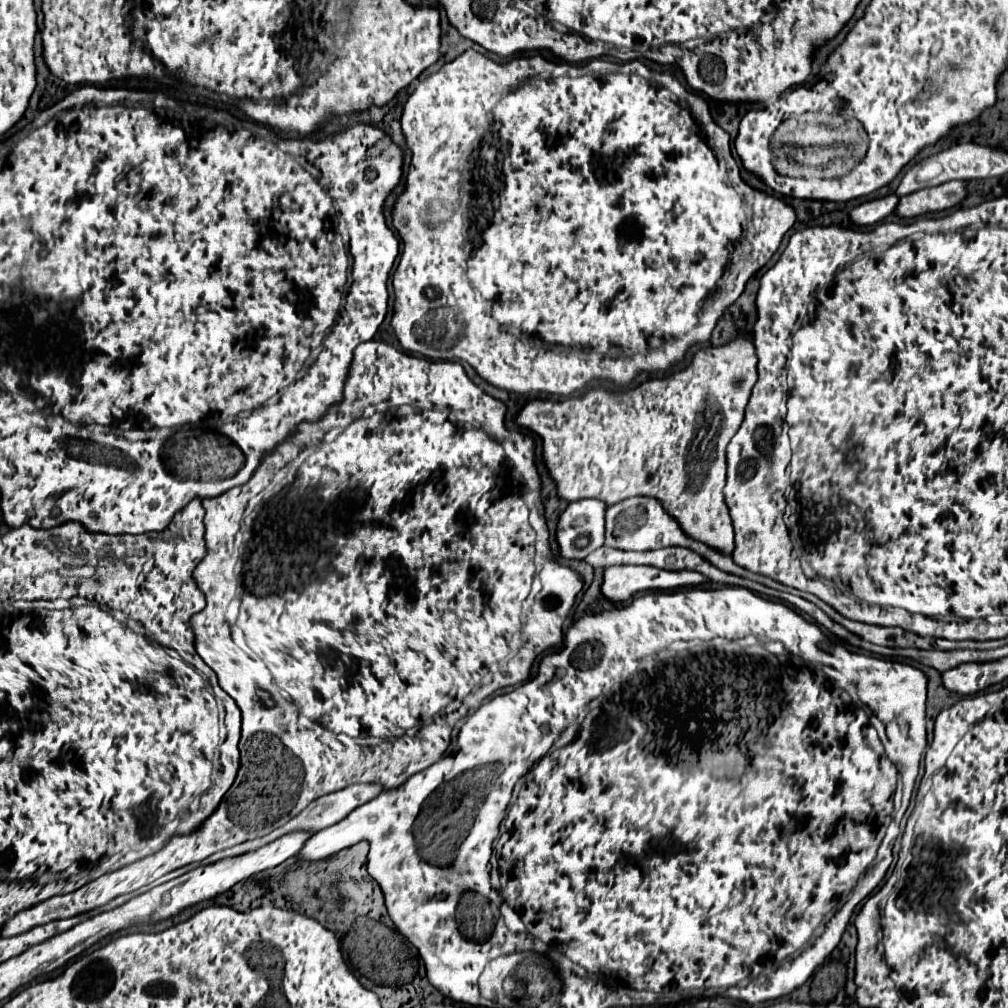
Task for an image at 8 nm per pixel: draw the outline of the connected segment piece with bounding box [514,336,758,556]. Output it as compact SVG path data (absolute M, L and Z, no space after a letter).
M738 336L726 346L698 350L688 368L668 378L652 378L620 392L596 386L582 398L568 398L564 402L528 400L518 410L514 424L518 428L528 428L542 438L542 460L556 484L560 500L574 502L582 498L598 498L610 508L632 496L652 496L662 502L662 508L678 522L688 538L698 540L724 556L732 556L734 528L722 492L726 482L726 446L744 418L752 386L758 378L756 362L758 358L752 340Z

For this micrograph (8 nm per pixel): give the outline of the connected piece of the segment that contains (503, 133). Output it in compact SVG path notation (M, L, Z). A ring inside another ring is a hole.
M466 50L462 56L458 56L456 60L444 64L436 74L428 76L424 82L420 82L416 86L416 90L412 92L412 96L406 100L404 104L404 112L402 112L402 130L404 130L404 136L406 136L406 144L410 146L412 150L412 164L410 164L410 176L406 180L406 190L402 192L402 196L398 198L396 206L394 206L394 228L398 230L400 238L402 238L402 244L404 244L404 252L402 252L402 258L400 258L400 264L394 272L394 292L396 292L396 302L394 302L394 318L392 318L392 326L394 326L394 332L400 340L400 344L406 348L406 350L412 350L412 352L418 352L426 358L432 358L432 360L464 360L468 362L484 380L488 380L490 384L498 386L498 388L506 388L506 390L512 390L512 392L518 392L518 394L526 394L526 392L548 392L552 396L572 396L576 390L582 390L588 382L592 380L612 380L616 386L628 386L632 382L632 378L640 372L640 370L646 370L646 372L652 372L652 370L668 370L672 364L680 362L686 354L686 350L698 342L706 342L710 338L710 332L718 320L718 316L722 314L722 310L732 304L744 290L748 278L758 272L770 258L772 254L778 250L784 234L792 228L794 220L796 220L796 214L794 214L794 208L784 204L782 200L774 198L774 196L768 196L768 194L762 194L758 190L752 190L750 186L746 186L742 180L740 180L740 170L738 166L734 166L734 181L730 181L730 150L724 154L724 158L716 152L714 143L725 143L730 148L731 137L728 132L724 132L720 126L714 124L714 119L710 114L709 102L700 98L698 94L692 94L688 92L685 87L682 87L680 81L674 78L672 74L658 74L658 72L649 69L642 61L633 60L626 63L613 63L608 60L594 59L584 64L584 66L570 66L570 64L556 64L556 62L548 62L544 60L542 56L534 56L534 58L522 58L522 60L512 60L508 64L496 64L492 60L488 60L484 54L476 52L476 50ZM724 272L730 272L730 292L724 290L724 294L720 292L722 290L722 274Z

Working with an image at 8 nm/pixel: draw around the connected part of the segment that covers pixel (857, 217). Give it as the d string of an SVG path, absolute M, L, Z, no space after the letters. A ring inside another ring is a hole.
M896 194L864 202L850 212L850 222L856 226L872 226L872 224L880 222L882 218L886 218L888 214L892 214L896 202L898 202Z

